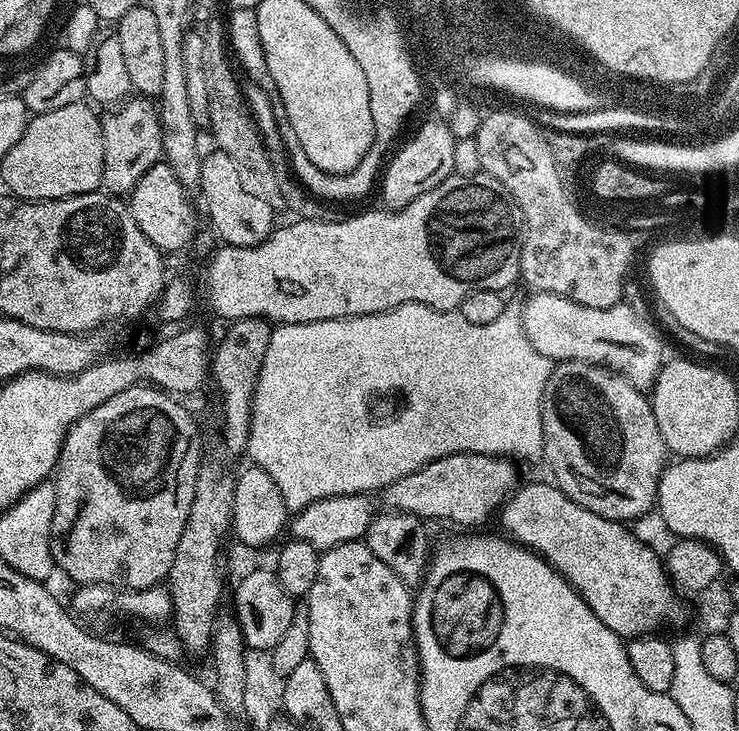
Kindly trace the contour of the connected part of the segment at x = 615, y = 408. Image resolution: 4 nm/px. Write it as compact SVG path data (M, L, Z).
M562 360L553 367L544 391L542 430L543 459L548 460L551 479L574 502L602 514L607 520L634 522L642 514L653 511L664 469L670 460L668 448L662 442L662 430L654 422L651 399L641 389L603 364L581 360Z

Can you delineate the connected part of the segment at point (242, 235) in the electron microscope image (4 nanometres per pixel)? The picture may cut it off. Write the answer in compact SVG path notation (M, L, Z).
M219 150L205 155L200 161L200 186L198 195L204 199L204 208L208 211L208 220L212 228L221 236L224 244L234 246L254 246L261 244L274 231L272 216L274 210L270 206L267 195L259 191L251 192L244 185L245 173L230 154Z

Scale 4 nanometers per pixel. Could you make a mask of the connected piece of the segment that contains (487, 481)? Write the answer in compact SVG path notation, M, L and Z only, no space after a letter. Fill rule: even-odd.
M459 452L438 458L406 478L398 478L383 489L383 507L409 512L425 522L453 520L456 524L482 524L494 516L504 501L516 491L516 468L507 456L487 456Z

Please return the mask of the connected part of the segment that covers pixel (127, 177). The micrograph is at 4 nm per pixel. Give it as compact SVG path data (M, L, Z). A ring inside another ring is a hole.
M139 94L125 99L119 107L109 112L112 113L108 117L105 115L102 120L104 126L104 178L102 184L109 193L128 194L138 182L138 178L142 178L142 174L146 174L146 170L150 170L150 166L161 163L164 155L164 135L160 125L160 113L157 105L151 99Z

